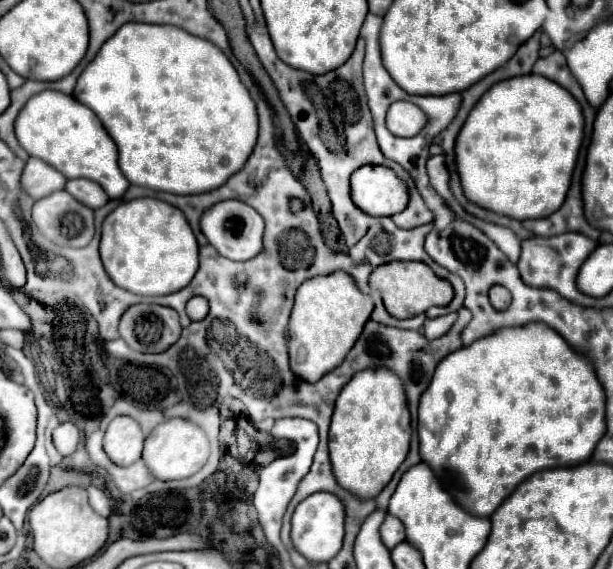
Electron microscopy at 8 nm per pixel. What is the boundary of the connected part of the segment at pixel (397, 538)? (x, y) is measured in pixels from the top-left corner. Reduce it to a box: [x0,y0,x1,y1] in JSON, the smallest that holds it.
[379,515,405,549]

